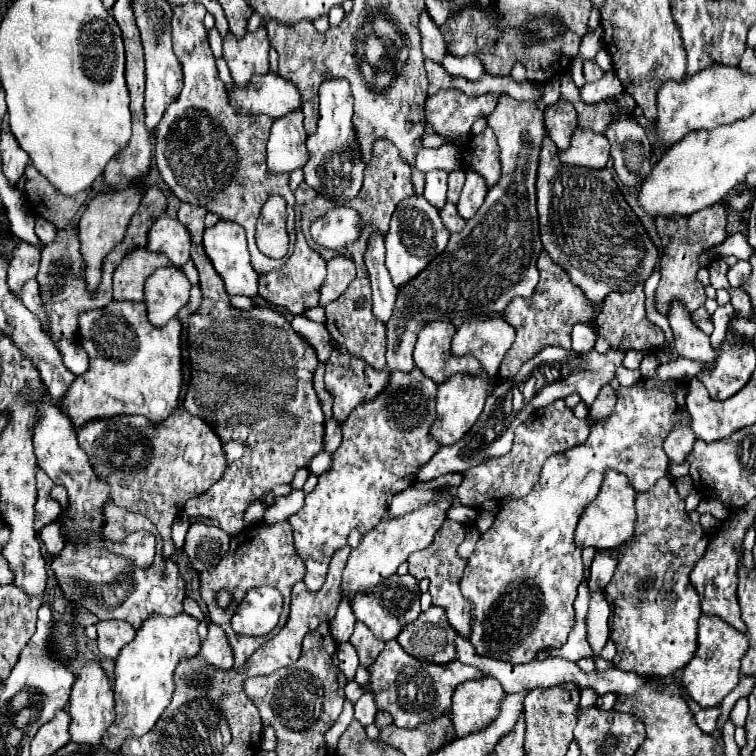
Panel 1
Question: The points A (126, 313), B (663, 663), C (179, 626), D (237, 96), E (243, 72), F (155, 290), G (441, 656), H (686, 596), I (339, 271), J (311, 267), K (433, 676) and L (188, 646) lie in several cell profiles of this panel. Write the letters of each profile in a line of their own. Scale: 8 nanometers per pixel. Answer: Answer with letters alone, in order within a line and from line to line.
A
B H
C L
D
E
F
G
I
J
K

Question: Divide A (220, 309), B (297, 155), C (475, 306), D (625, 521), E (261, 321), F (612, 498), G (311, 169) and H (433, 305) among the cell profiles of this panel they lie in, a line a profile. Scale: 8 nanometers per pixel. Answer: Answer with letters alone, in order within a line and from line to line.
A E
B
C H
D F
G

